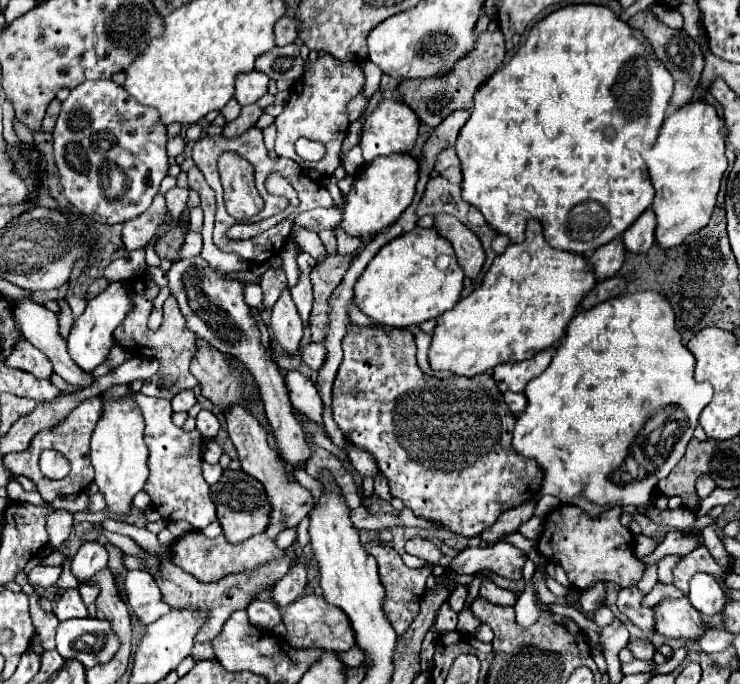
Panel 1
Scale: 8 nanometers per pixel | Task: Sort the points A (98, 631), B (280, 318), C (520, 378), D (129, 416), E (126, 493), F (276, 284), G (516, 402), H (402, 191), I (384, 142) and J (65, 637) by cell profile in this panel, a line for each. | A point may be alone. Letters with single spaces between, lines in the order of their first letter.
A J
B
C
D E
F
G
H
I

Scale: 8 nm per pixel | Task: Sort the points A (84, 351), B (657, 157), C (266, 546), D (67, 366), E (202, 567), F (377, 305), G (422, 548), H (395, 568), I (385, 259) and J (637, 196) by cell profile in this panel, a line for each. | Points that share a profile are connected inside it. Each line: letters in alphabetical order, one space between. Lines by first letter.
A
B
C E
D
F I
G
H
J

